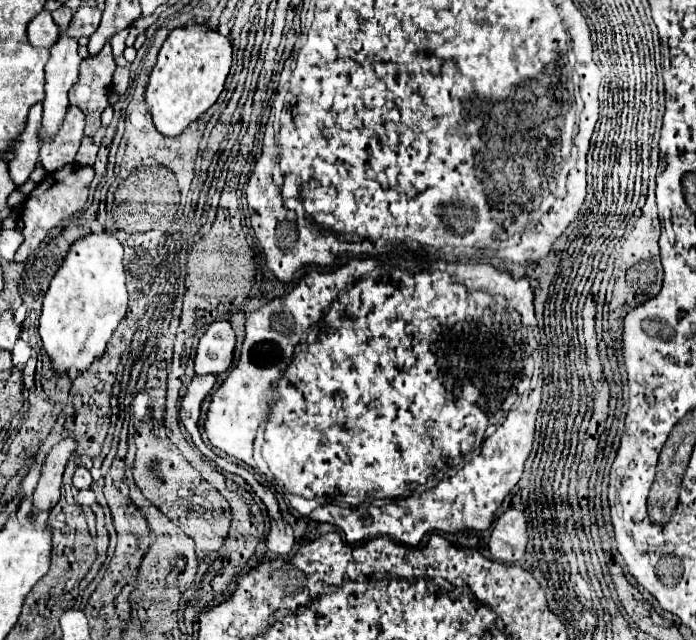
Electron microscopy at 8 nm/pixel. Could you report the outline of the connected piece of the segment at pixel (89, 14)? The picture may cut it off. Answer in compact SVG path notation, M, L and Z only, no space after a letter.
M81 6L77 8L77 12L73 14L71 26L67 30L67 34L81 38L81 36L91 36L97 26L101 22L101 10L99 8L89 8L89 6Z

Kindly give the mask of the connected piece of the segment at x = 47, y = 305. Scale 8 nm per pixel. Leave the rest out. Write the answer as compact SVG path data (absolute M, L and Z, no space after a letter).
M91 232L75 240L49 282L39 320L43 348L51 356L53 368L57 372L67 372L69 368L89 368L91 362L105 352L105 346L113 330L125 318L125 312L127 290L121 242L107 232Z

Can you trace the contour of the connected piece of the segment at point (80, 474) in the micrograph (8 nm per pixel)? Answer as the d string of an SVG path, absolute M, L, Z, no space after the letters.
M79 466L75 470L75 474L73 474L73 486L75 488L91 488L91 484L93 484L93 478L91 478L89 470L83 468L83 466Z

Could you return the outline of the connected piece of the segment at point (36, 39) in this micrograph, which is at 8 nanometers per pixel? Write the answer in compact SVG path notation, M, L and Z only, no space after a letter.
M47 10L39 12L27 26L27 34L29 34L29 42L31 46L37 48L49 48L57 42L59 38L59 30L51 18L51 14Z

